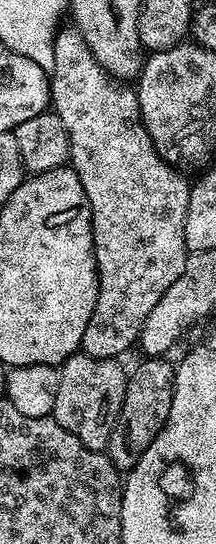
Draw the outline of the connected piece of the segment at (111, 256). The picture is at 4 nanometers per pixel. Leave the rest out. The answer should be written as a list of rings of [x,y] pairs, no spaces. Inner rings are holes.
[[[73,27],[59,28],[58,32],[54,34],[52,55],[56,55],[56,63],[48,70],[50,103],[52,112],[60,119],[60,123],[64,123],[64,131],[68,131],[68,139],[70,140],[69,164],[76,171],[76,175],[84,187],[84,195],[90,204],[90,230],[94,233],[94,262],[98,268],[96,307],[92,311],[92,319],[88,319],[88,327],[84,327],[81,352],[96,359],[108,359],[109,357],[118,359],[123,356],[121,353],[126,353],[130,348],[132,350],[135,348],[140,331],[144,327],[144,319],[148,319],[152,307],[156,307],[156,303],[160,303],[160,295],[164,295],[164,291],[168,291],[168,287],[172,287],[172,283],[176,283],[176,279],[180,279],[180,271],[184,271],[188,256],[186,240],[184,239],[184,223],[188,215],[191,182],[185,181],[182,178],[185,176],[179,170],[171,168],[166,161],[160,159],[154,149],[154,144],[150,141],[150,136],[146,134],[146,129],[142,125],[137,92],[129,84],[119,83],[111,77],[108,70],[100,67],[100,63],[96,63],[92,51],[88,51],[88,43],[84,43],[84,39],[78,34],[77,29]]]

